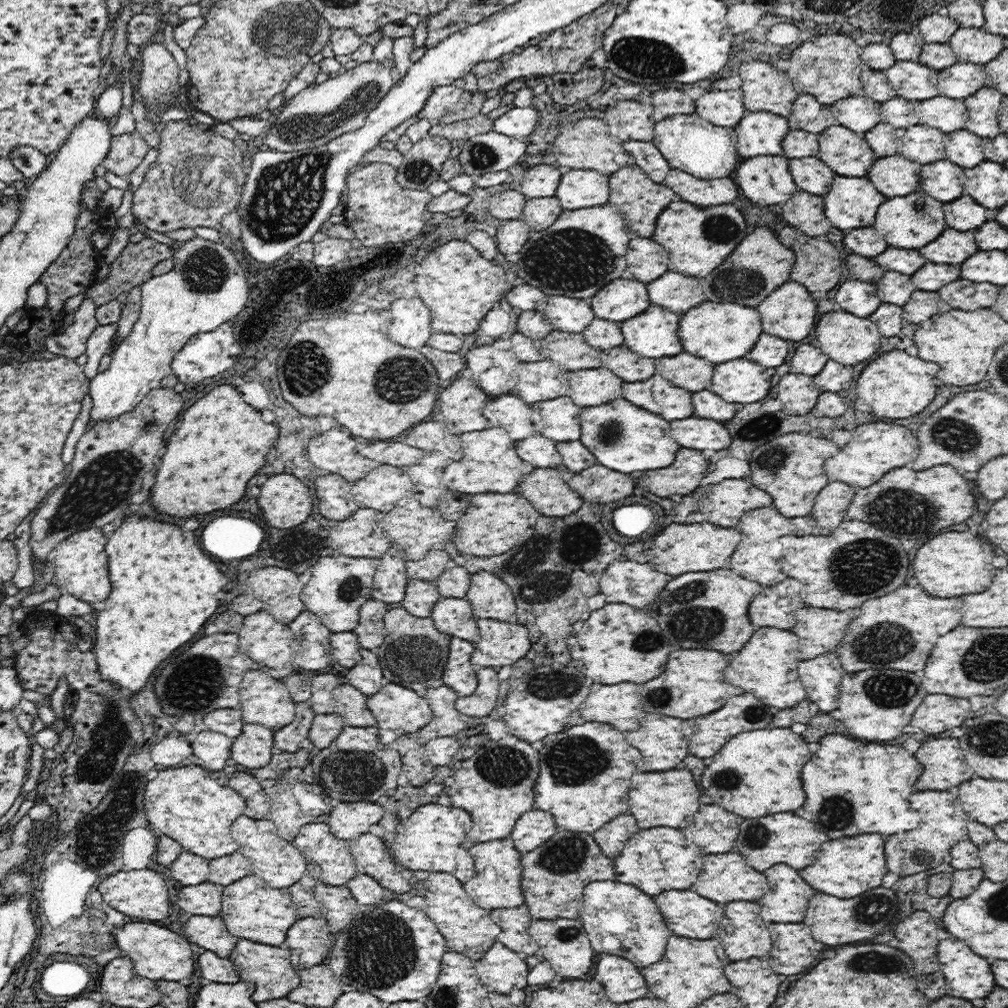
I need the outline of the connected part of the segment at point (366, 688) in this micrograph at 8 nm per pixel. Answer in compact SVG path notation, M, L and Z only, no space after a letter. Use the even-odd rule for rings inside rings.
M361 649L360 654L361 661L349 668L343 681L350 683L367 696L374 695L384 685L378 657L366 649Z

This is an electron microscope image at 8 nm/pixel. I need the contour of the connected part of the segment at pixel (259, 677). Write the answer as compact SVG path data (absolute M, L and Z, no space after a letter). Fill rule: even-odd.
M254 668L246 674L246 684L243 686L239 701L245 724L277 730L294 720L296 703L292 700L287 684Z

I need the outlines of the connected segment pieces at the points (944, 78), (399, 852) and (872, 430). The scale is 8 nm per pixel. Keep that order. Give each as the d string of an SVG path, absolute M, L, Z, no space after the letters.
M956 62L939 71L938 80L941 94L951 99L964 100L988 86L984 65L965 62Z
M440 802L426 803L404 818L404 830L389 839L390 851L398 863L410 870L450 873L465 883L477 873L470 851L462 847L472 825L473 820L466 810Z
M872 422L858 426L856 430L852 430L852 434L854 434L852 440L834 458L826 460L824 464L830 482L846 482L855 488L868 488L876 484L886 472L908 464L918 454L918 440L904 426Z

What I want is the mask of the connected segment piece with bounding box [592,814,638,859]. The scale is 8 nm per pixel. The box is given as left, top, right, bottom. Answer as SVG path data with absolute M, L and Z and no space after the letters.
M618 816L614 820L607 822L600 830L597 830L592 835L601 851L611 859L620 856L622 849L626 846L628 838L632 838L632 834L638 832L636 820L632 816Z

